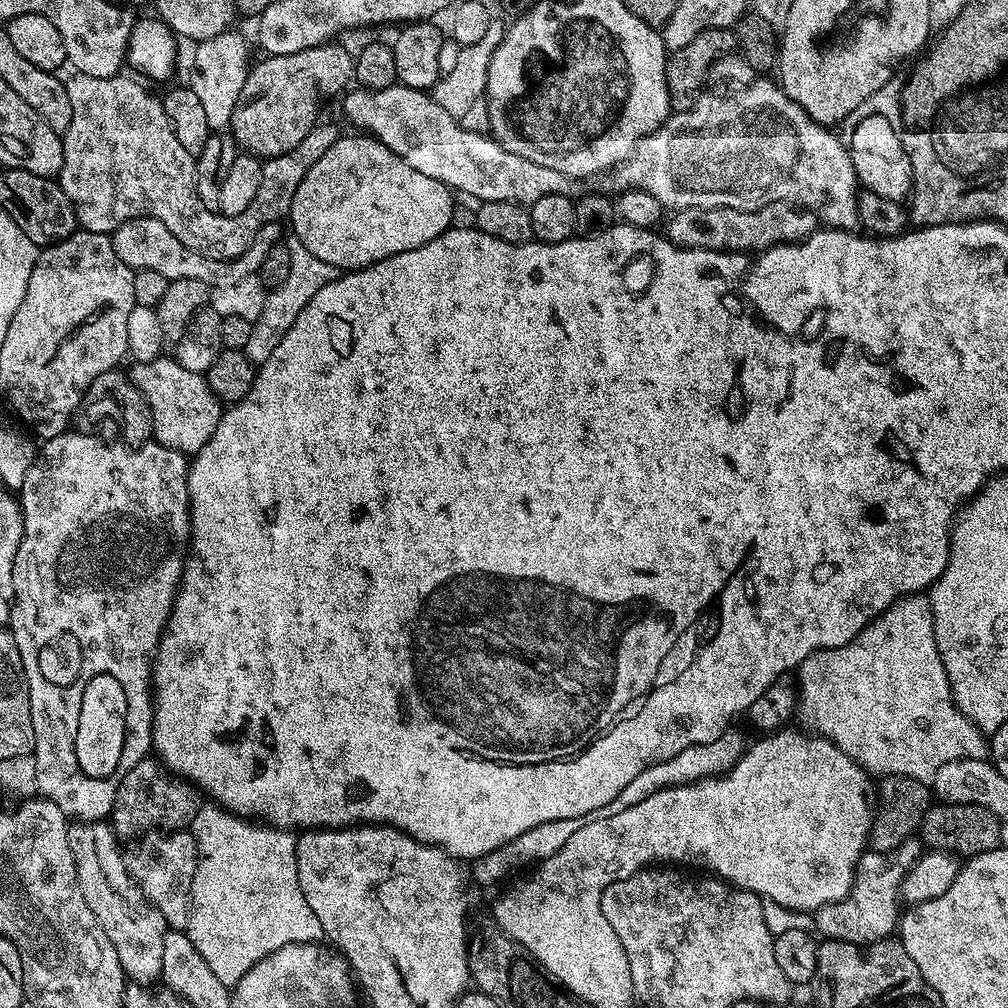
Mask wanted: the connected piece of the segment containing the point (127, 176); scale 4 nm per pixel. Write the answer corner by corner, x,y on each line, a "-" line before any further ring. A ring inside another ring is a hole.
72,74
72,77
67,77
66,83
68,86
68,93
70,94
70,110
72,111
72,117
70,118
70,126
62,133
62,139
64,142
64,161
62,162
62,166
60,167
58,173
58,183
60,189
66,194
66,198
70,198
70,202
74,206
74,210
76,211
76,218
79,224
79,227
83,229
85,232
102,232
105,234
111,234
116,231
118,226
122,226
127,222
127,220
133,220
134,218
138,218
139,216
149,216
150,218
158,218
158,222
162,222
166,226
166,230
170,230
170,234
174,234
174,238
178,238
178,242
182,242
186,246
190,246
190,250
194,250
195,252
201,252
203,256
206,258
214,258
215,260
233,260
234,258
238,258
238,254
242,254
246,249
250,246
250,242
254,242
254,238
258,234
258,230
262,230
262,226
266,226
267,224
274,224
284,219
291,213
292,203
294,202
294,194
298,190
298,186
302,182
302,178
306,178
306,174
310,170
310,166
314,166
314,162
318,162
318,158
322,158
322,154
326,154
326,150
330,150
330,146
334,146
334,142
340,139
342,132
341,129
338,130
332,124
324,124
324,122
317,123
316,127
310,130
310,134
306,134
306,138
302,138
302,142
298,142
298,146
294,146
294,150
290,150
286,154
282,154
281,156
273,156
271,158
265,159
263,161
264,166
264,177
262,178
262,186
258,186
258,194
254,198
254,202
252,205
245,210
242,214
238,214
237,216
225,216
223,212
215,209
208,208
202,202
202,198
198,194
198,186
196,185
196,157
192,156
187,150
186,146
182,146
182,142
178,142
178,134
174,134
174,130
170,126
170,122
166,118
166,110
164,109
164,105
162,103
161,97
157,96
148,96
148,92
143,88
142,85
139,84
141,81
139,79
131,80
127,74
121,74
119,76
111,76
110,78
90,78
89,76
81,76
79,74

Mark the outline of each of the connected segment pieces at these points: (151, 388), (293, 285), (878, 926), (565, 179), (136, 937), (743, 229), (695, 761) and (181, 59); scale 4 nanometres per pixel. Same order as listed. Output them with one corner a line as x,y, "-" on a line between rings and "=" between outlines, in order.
162,354
157,360
145,364
133,363
130,368
132,384
152,406
152,434
155,443
170,446
185,454
195,454
210,442
219,428
222,417
222,401
208,385
207,379
194,370
186,370
174,358
167,360
=
289,239
287,246
292,251
290,275
286,277
286,282
282,282
282,286
269,291
266,306
252,325
250,342
246,342
246,346
242,349
257,366
264,364
266,358
270,358
270,354
274,354
278,342
282,342
282,338
286,338
286,330
290,330
290,326
294,326
294,322
298,318
298,314
302,314
306,302
310,302
310,298
314,298
314,294
318,294
318,290
322,290
322,286
334,282
338,275
337,268
330,266
330,262
322,262
322,258
314,258
314,254
310,254
310,250
306,250
306,246
301,240
=
919,835
906,838
906,842
902,842
889,852
865,850
860,856
860,861
856,863
854,882
846,898
816,909
815,931
829,940
841,940
851,944
866,945
874,943
875,940
889,939
897,931
898,921
902,915
902,878
906,878
910,866
914,866
921,854
922,841
=
399,82
389,88
377,92
367,88
357,87
356,92
349,91
343,97
344,116
353,124
353,129
363,130
367,135
381,140
387,148
405,160
420,174
442,182
457,193
462,192
465,197
473,196
481,202
514,202
530,206
538,202
538,198
546,198
546,194
569,195
573,190
573,177
562,174
558,170
550,170
550,166
538,166
538,162
530,162
530,158
522,158
522,154
514,154
506,150
491,135
474,130
466,130
457,117
446,114
444,107
427,91
419,88
407,88
=
76,822
69,827
68,837
82,894
90,910
94,910
102,930
106,930
106,938
116,944
125,977
145,986
155,985
164,975
162,946
170,929
128,872
125,849
120,848
116,829
108,822
=
771,204
762,206
758,210
681,208
673,211
667,220
666,235
680,248
705,248
715,252
745,254
763,252
764,249
772,248
775,244
799,242
818,228
814,213
794,204
=
729,730
718,734
714,742
702,742
674,754
674,758
657,760
654,764
648,764
642,774
638,774
631,782
626,782
622,794
614,798
607,806
608,812
626,810
626,806
634,806
634,802
642,802
650,794
654,794
663,788
670,788
673,784
693,784
695,780
705,780
707,776
718,776
733,768
740,760
740,755
746,747
746,739
740,732
=
229,30
215,35
214,38
200,41
179,36
176,44
175,77
179,85
192,90
201,99
211,131
227,129
231,125
233,112
251,72
252,58
247,40
236,33
236,30

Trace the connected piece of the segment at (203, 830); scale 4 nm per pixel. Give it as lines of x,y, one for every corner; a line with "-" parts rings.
216,802
205,803
204,807
198,810
198,814
190,826
190,831
196,838
200,858
196,862
194,886
192,887
192,913
190,914
190,922
186,931
189,938
194,942
198,954
202,954
202,958
206,958
206,966
210,966
210,970
214,970
214,975
218,977
218,982
234,986
244,977
246,970
250,970
258,962
262,962
262,958
274,954
274,950
282,950
282,946
290,946
291,944
313,944
325,939
322,922
314,914
310,902
306,900
303,887
300,885
300,874
296,860
298,840
291,831
273,828
263,822
257,822
255,819
237,815
235,812
229,811
228,808
221,807

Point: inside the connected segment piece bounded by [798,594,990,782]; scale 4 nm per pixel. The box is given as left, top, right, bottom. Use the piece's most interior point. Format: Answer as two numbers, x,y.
884,699

